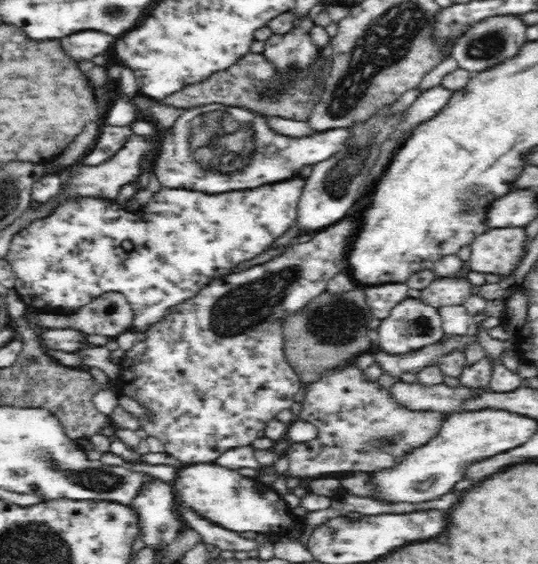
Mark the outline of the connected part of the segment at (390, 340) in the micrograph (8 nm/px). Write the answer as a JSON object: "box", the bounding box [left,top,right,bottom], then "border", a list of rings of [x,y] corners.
{"box":[377,298,445,358],"border":[[[415,298],[407,299],[407,301],[397,305],[387,319],[381,320],[377,332],[379,334],[378,351],[396,358],[414,354],[415,351],[421,351],[423,347],[439,343],[445,337],[439,310],[427,307],[419,299]]]}

